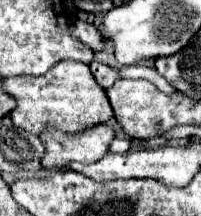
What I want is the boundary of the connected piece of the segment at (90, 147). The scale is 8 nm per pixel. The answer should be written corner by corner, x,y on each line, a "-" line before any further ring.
100,124
90,130
84,130
76,136
64,134
54,128
46,128
42,134
42,142
46,146
46,154
42,158
44,168
60,168
64,170
68,162
92,164
108,154
110,144
114,140
114,128

